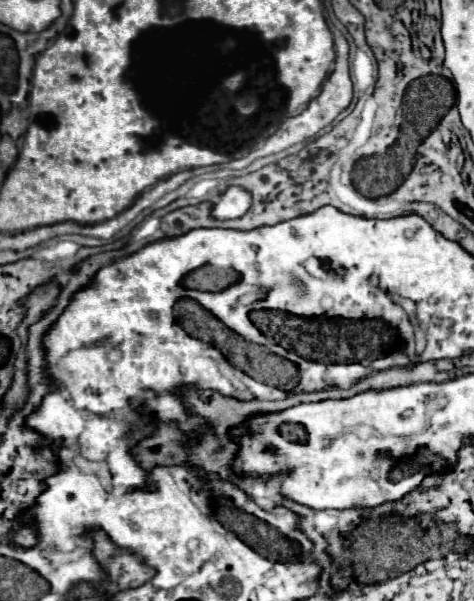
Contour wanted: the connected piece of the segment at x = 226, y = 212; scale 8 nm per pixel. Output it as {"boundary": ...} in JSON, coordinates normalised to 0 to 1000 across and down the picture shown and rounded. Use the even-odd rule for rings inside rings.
{"boundary":[[[481,311],[468,324],[460,324],[447,338],[443,358],[460,368],[502,364],[527,348],[527,321],[511,311]]]}

